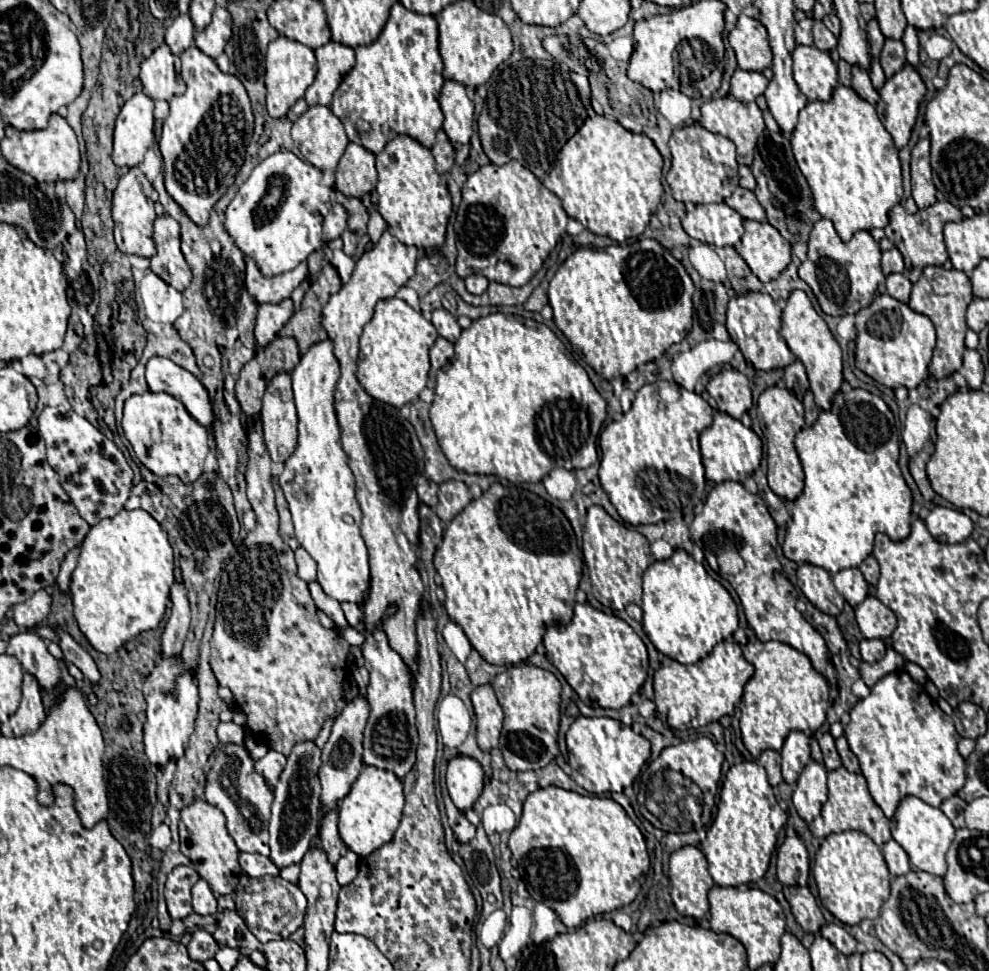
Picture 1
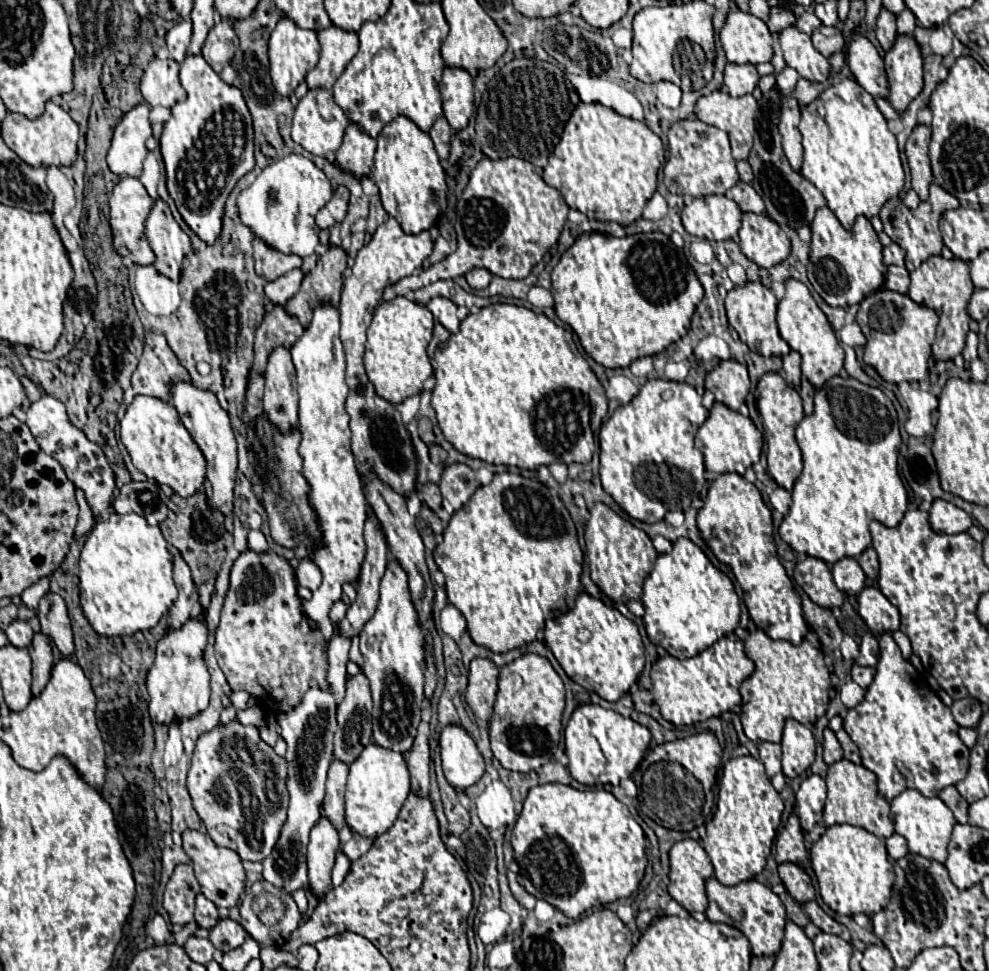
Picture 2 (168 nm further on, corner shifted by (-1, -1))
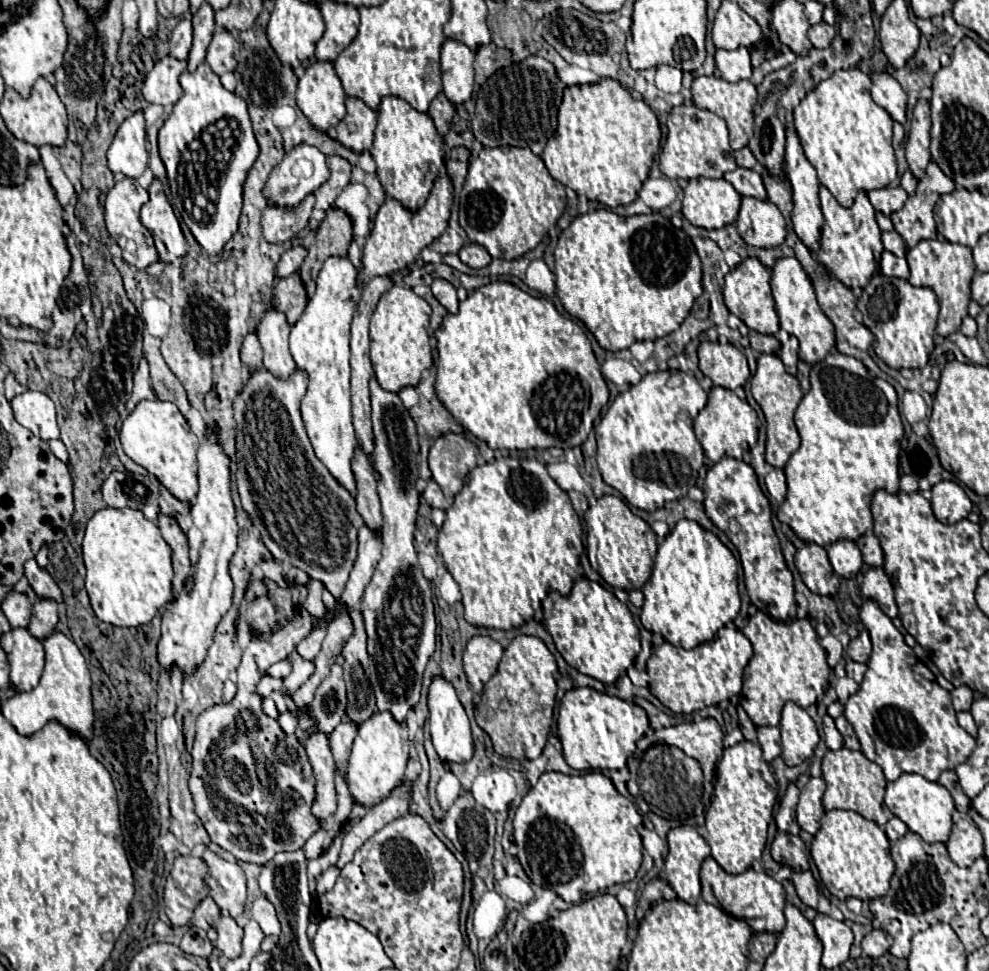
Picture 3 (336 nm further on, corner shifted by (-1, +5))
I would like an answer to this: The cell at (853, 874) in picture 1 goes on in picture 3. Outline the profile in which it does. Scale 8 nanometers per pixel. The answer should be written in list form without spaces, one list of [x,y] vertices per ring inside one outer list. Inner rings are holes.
[[[828,810],[822,818],[820,830],[810,846],[812,860],[818,866],[820,878],[832,896],[846,900],[850,896],[860,900],[880,898],[890,888],[894,874],[894,860],[890,856],[890,840],[884,830],[852,810]]]

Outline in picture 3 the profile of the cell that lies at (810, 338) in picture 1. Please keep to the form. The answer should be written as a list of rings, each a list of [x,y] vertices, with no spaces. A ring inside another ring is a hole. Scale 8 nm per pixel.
[[[778,258],[772,266],[772,296],[776,300],[776,312],[780,318],[780,326],[796,336],[800,340],[800,358],[808,364],[814,364],[818,360],[824,360],[828,352],[834,348],[834,326],[826,316],[822,316],[822,310],[818,308],[816,294],[812,288],[812,282],[808,274],[802,270],[802,264],[796,258]]]

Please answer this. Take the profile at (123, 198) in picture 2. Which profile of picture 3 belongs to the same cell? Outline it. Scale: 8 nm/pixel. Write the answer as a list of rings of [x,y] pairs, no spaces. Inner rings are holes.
[[[122,178],[114,184],[114,188],[106,194],[104,200],[104,214],[106,214],[106,226],[110,236],[118,242],[122,248],[122,258],[126,264],[136,266],[138,270],[148,268],[154,260],[158,260],[158,252],[152,242],[152,234],[142,226],[140,222],[140,208],[148,200],[148,192],[132,178]]]

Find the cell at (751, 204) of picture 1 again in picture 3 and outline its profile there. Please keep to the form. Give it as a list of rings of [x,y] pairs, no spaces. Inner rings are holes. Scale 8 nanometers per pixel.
[[[736,168],[732,172],[726,172],[724,178],[740,192],[742,196],[754,196],[758,200],[766,200],[766,188],[762,182],[762,176],[756,170],[750,168]]]

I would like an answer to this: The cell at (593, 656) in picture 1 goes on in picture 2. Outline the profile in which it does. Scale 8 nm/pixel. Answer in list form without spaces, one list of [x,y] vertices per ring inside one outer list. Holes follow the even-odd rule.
[[[586,592],[578,594],[574,610],[546,620],[544,642],[570,680],[608,702],[620,700],[644,670],[644,644],[636,624]]]

